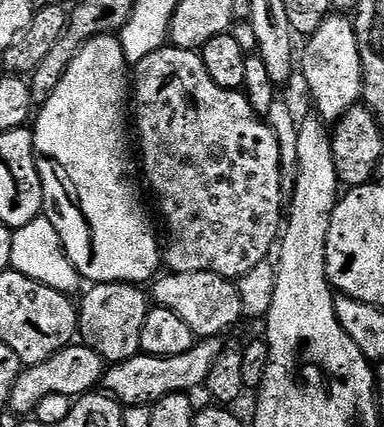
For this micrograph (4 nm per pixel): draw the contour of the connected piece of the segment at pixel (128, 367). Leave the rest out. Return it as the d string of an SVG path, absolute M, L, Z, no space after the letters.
M218 337L203 338L195 342L188 353L180 353L180 357L156 357L139 353L130 360L111 363L102 376L101 390L113 395L119 403L127 407L144 407L159 403L169 395L194 393L197 387L201 388L205 384L213 363L224 350L222 341Z

